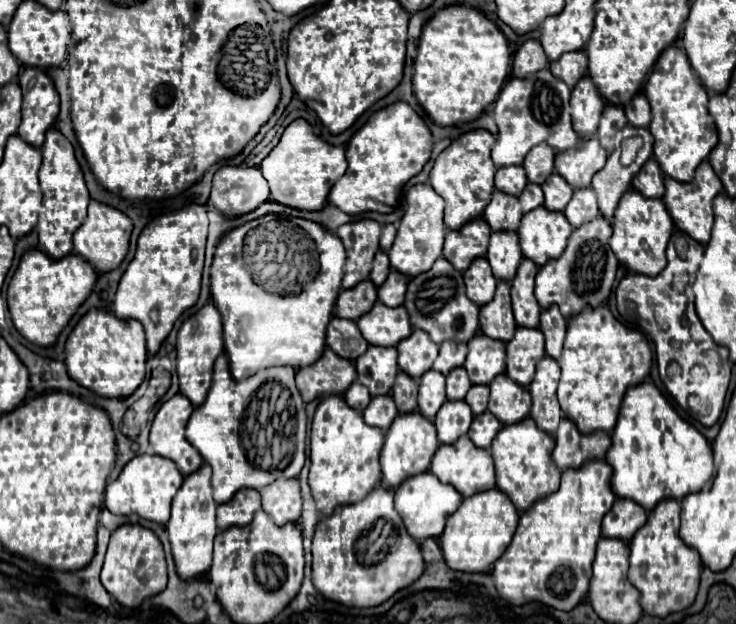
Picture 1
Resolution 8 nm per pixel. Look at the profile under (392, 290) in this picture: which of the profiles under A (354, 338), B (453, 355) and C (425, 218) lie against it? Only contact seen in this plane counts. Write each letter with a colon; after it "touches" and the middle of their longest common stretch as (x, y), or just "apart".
A: apart
B: apart
C: touches (400, 272)

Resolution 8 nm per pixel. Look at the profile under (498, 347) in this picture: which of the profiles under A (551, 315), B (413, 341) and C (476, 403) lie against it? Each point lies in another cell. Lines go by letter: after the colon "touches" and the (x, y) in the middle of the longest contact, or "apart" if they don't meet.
A: apart
B: apart
C: touches (480, 384)

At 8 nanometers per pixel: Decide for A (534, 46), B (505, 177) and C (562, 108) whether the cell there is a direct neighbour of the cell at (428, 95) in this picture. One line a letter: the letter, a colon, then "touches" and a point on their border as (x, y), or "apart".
A: touches (511, 63)
B: apart
C: touches (499, 92)

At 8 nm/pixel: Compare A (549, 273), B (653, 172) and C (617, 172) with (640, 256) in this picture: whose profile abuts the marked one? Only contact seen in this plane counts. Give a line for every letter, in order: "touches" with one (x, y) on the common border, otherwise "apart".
A: touches (610, 247)
B: touches (643, 194)
C: touches (618, 202)

